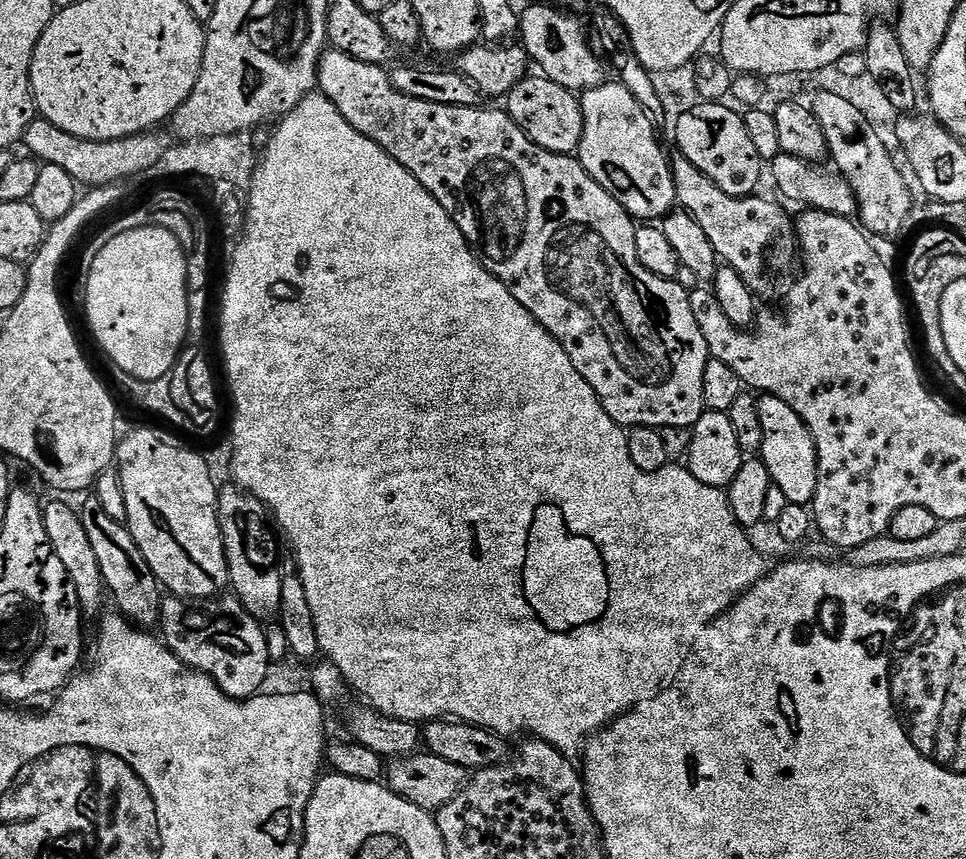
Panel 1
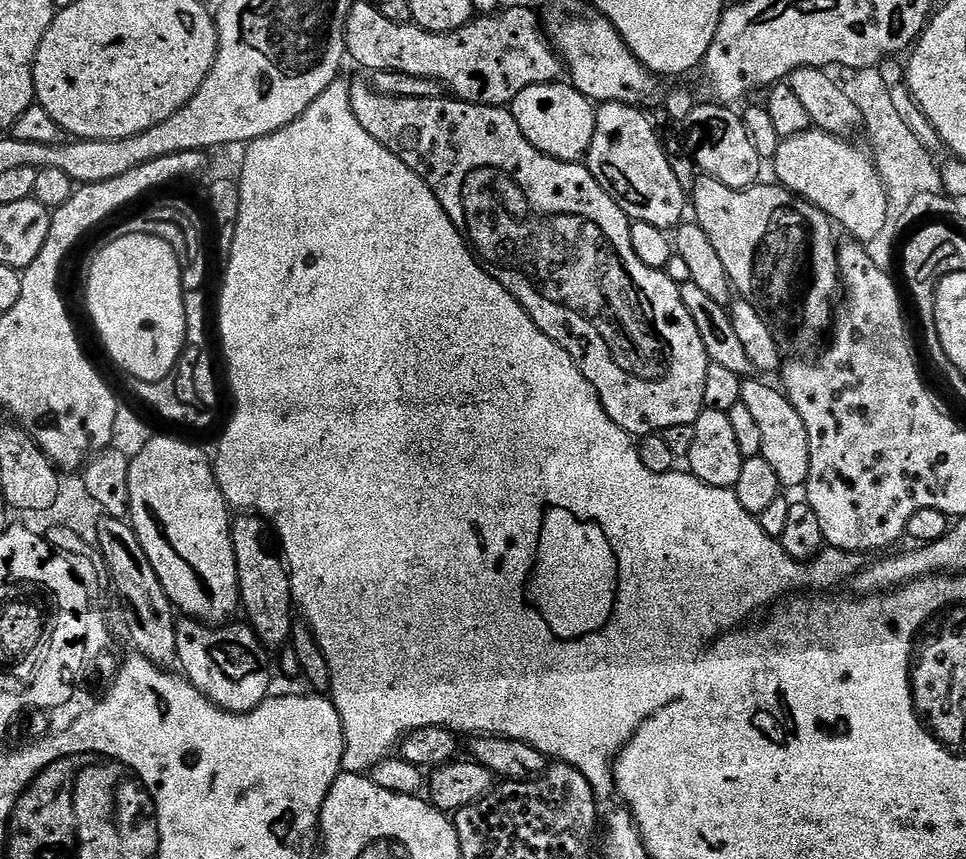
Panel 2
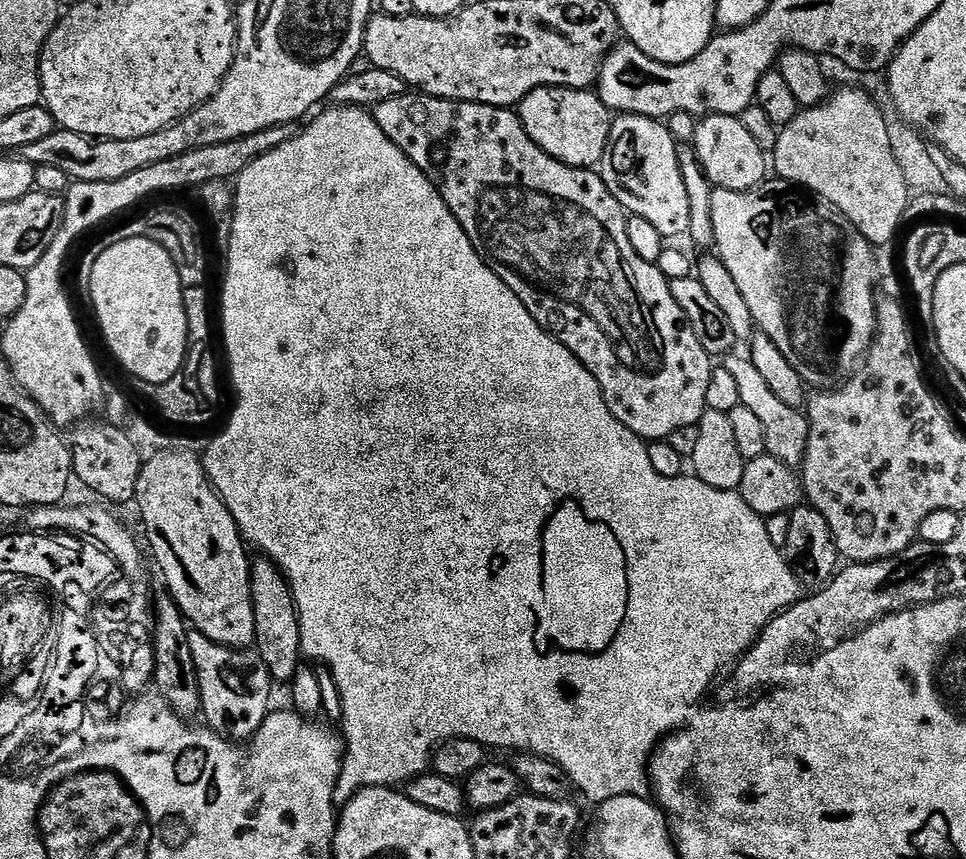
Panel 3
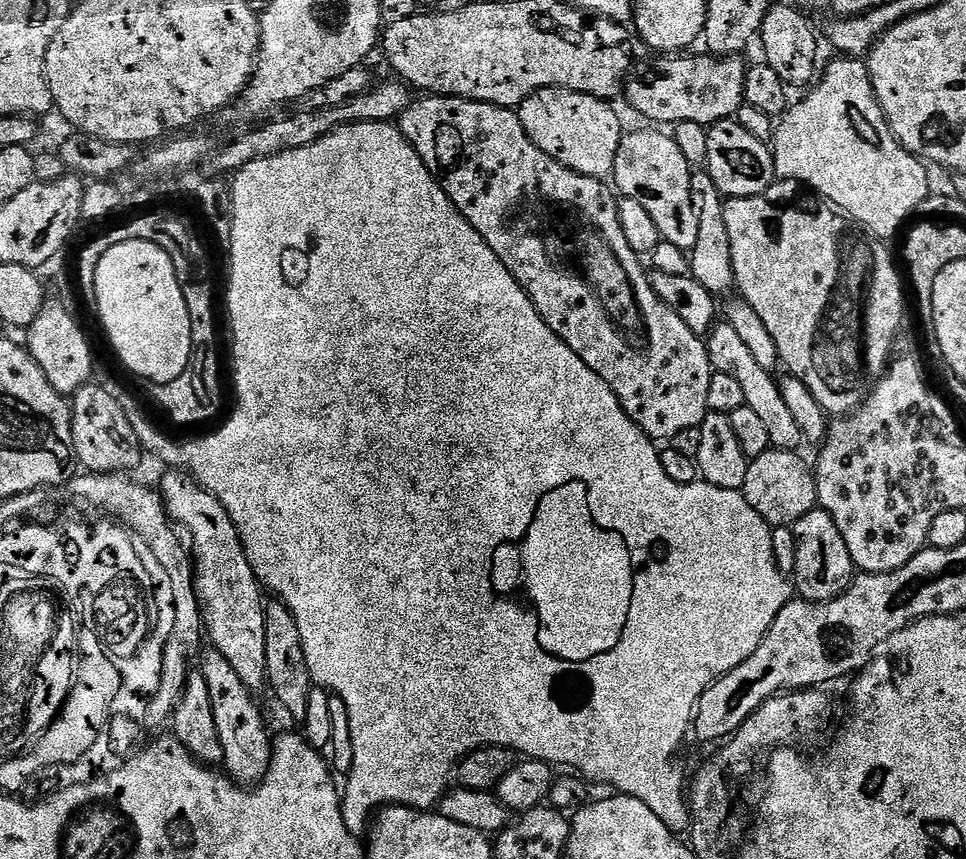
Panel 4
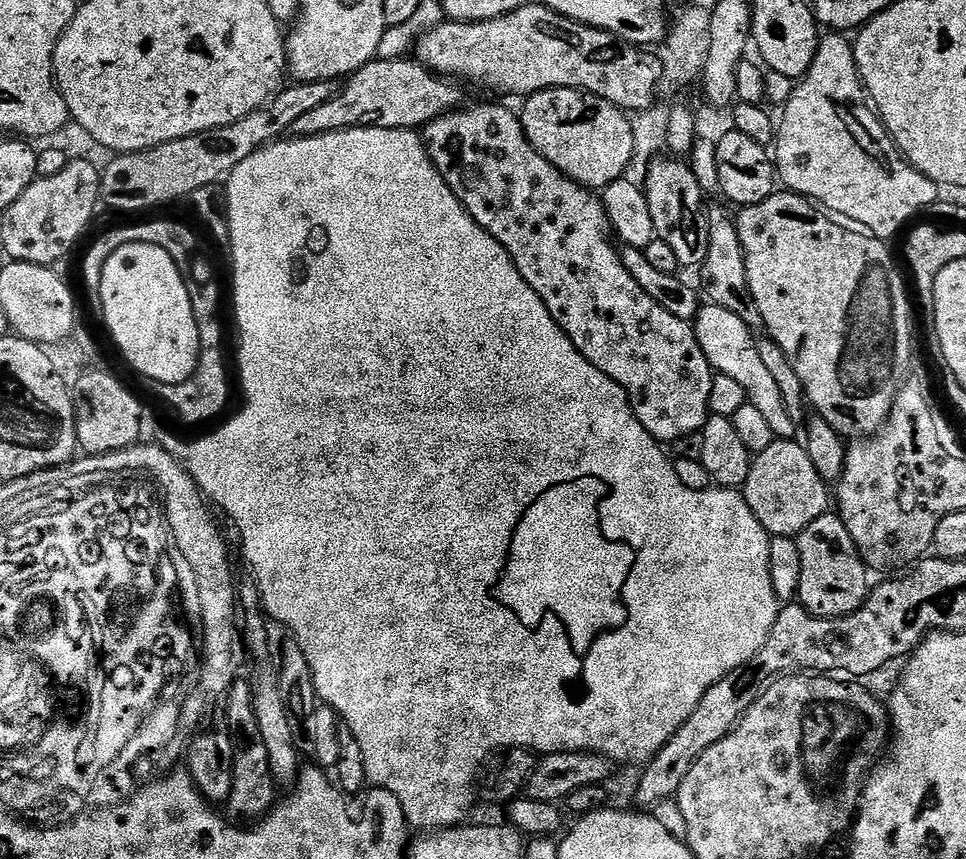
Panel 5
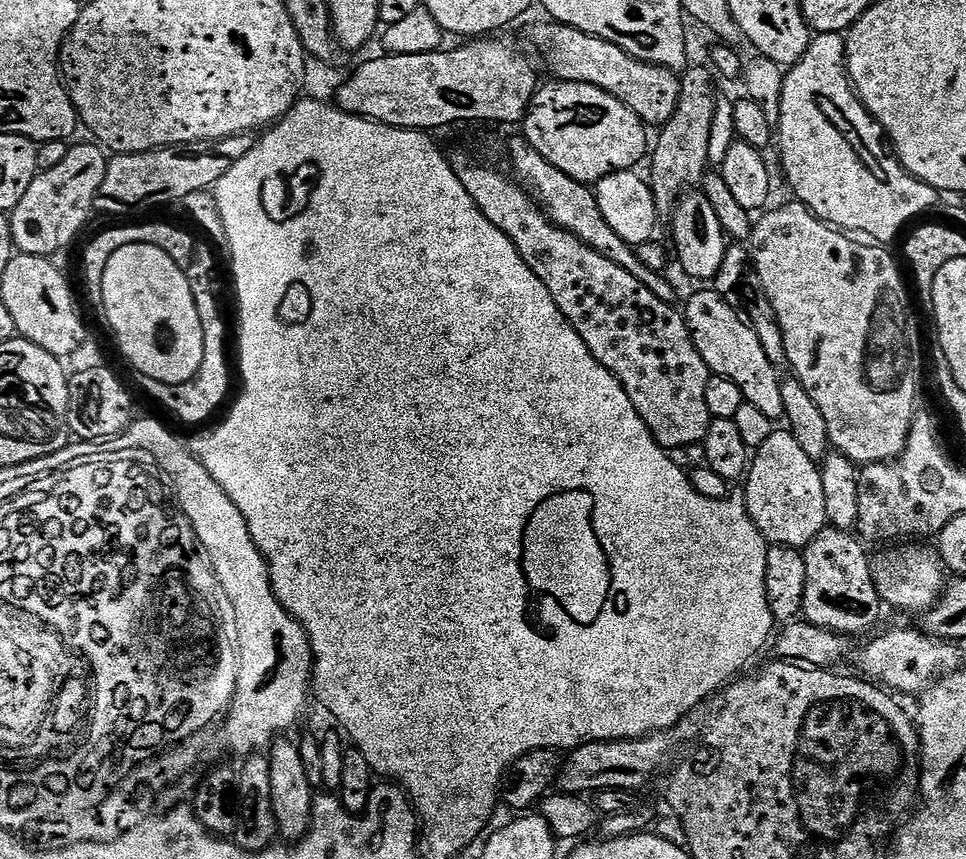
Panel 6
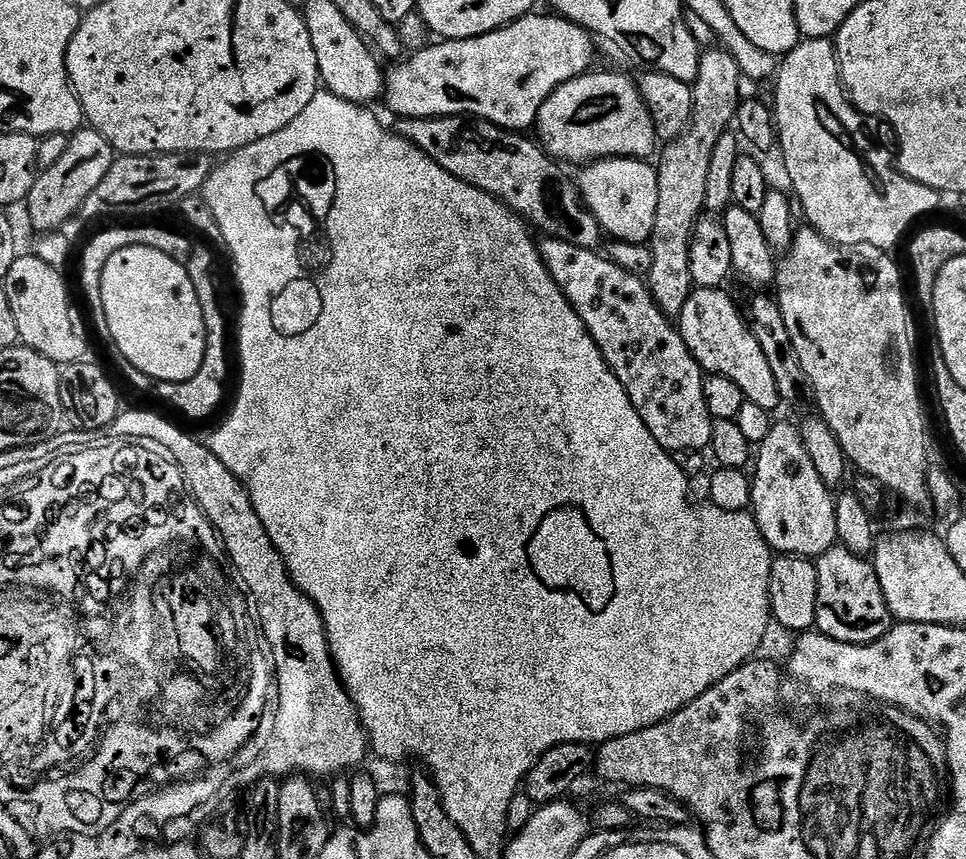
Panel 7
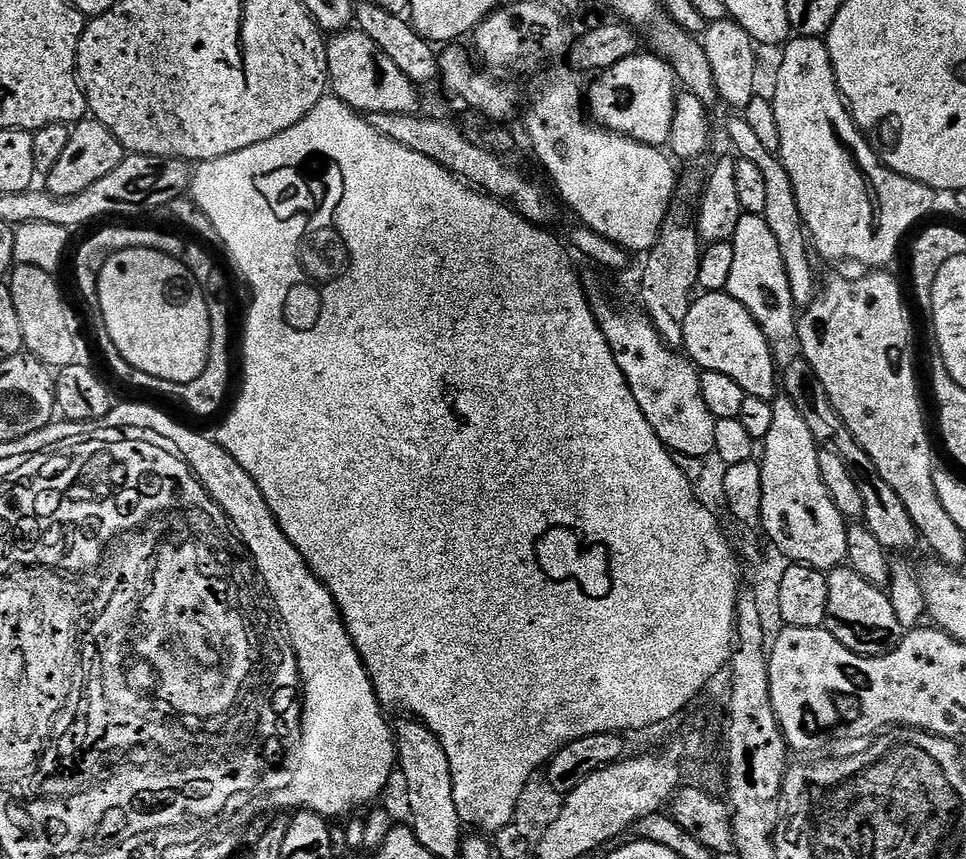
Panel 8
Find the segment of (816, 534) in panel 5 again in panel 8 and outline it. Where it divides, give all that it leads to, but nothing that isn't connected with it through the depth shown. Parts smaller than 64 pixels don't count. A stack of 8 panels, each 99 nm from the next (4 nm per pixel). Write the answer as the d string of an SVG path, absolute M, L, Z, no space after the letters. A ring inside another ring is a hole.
M841 566L827 573L828 618L826 627L842 646L849 648L859 656L884 656L894 651L903 642L906 630L894 614L891 595L883 587L872 585L857 570Z

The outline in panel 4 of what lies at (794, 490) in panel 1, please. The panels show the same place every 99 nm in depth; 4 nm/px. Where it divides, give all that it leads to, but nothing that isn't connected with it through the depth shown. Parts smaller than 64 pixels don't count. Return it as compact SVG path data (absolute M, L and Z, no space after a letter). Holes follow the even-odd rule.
M726 322L717 323L706 337L706 347L713 369L722 374L730 374L742 385L742 390L746 393L746 407L761 416L767 432L770 433L772 447L785 450L799 449L799 444L803 445L805 438L802 430L794 422L789 407L783 401L777 377L771 372L762 370L762 366L758 366L758 361L750 355L750 349L740 340L734 326Z

